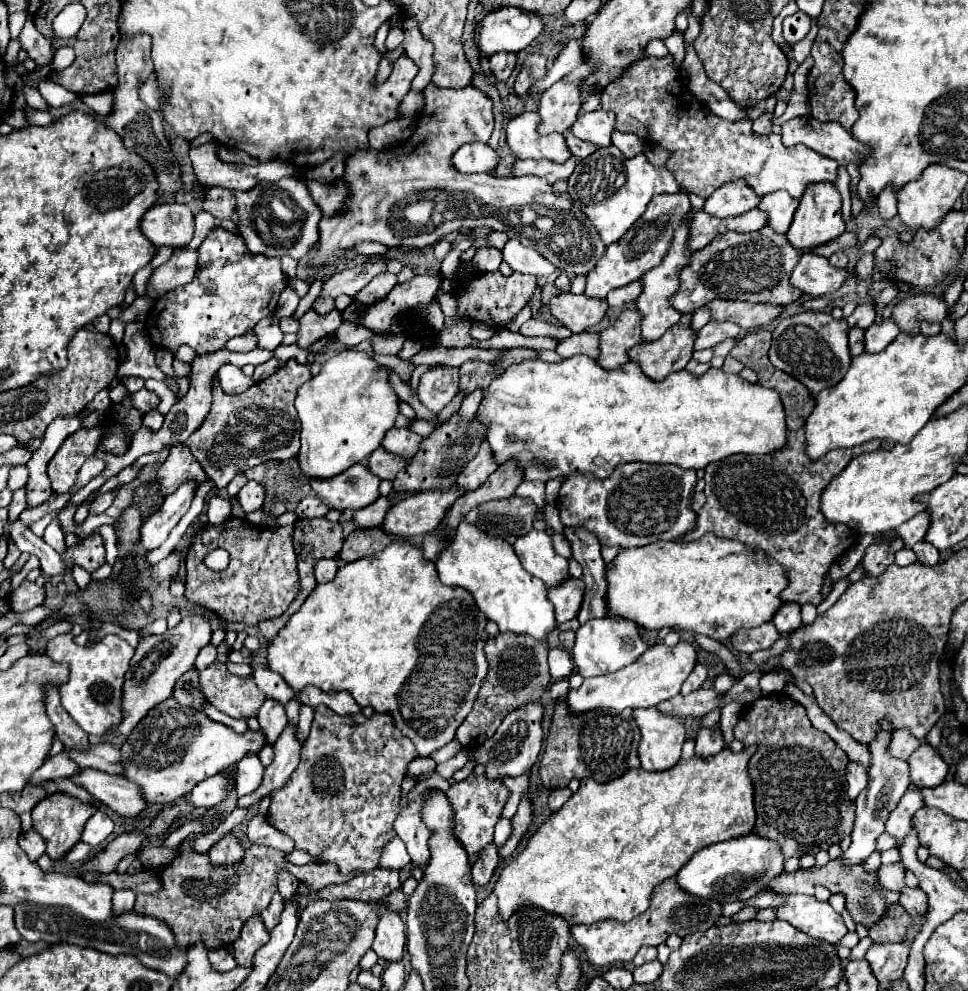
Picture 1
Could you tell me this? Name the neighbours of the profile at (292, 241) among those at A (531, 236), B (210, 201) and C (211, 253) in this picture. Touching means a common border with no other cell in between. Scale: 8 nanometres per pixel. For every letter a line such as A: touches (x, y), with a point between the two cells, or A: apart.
A: touches (318, 231)
B: touches (235, 200)
C: touches (254, 252)

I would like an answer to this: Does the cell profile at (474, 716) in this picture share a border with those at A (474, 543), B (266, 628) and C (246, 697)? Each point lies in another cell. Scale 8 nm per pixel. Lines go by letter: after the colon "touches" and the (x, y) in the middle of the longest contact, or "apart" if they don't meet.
A: touches (523, 635)
B: apart
C: apart

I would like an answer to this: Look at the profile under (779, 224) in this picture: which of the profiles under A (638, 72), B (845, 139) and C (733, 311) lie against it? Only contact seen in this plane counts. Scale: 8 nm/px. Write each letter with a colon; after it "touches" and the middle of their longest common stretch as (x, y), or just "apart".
A: touches (781, 190)
B: apart
C: apart

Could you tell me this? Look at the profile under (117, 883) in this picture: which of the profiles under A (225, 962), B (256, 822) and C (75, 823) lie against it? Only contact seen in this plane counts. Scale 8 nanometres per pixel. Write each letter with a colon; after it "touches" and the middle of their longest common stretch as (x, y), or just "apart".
A: apart
B: apart
C: apart

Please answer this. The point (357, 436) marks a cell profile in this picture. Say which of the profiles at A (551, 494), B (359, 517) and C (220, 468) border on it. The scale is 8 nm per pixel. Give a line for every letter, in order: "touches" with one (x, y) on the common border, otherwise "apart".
A: apart
B: apart
C: touches (297, 415)

